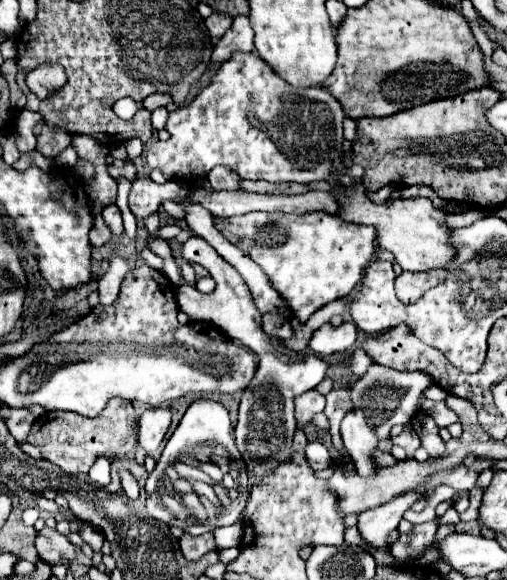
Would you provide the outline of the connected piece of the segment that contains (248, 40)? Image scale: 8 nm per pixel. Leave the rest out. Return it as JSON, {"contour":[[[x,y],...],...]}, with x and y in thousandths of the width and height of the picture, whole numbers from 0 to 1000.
{"contour":[[[467,28],[460,34],[460,45],[456,52],[428,72],[424,86],[420,86],[420,97],[416,97],[416,110],[408,114],[404,128],[381,145],[381,155],[373,155],[373,169],[357,179],[337,179],[329,186],[335,193],[349,190],[349,186],[361,186],[361,183],[373,183],[381,176],[381,169],[400,155],[400,148],[412,148],[420,128],[428,124],[432,110],[440,103],[452,103],[460,97],[460,90],[495,90],[499,86],[499,52],[495,52],[495,41],[491,41],[491,31],[487,28]]]}

